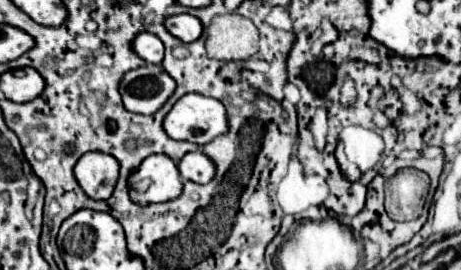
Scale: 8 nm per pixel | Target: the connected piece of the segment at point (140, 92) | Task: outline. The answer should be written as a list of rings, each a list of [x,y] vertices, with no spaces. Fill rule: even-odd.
[[[156,64],[130,70],[120,80],[124,108],[136,114],[154,114],[170,98],[174,88],[176,82]]]

